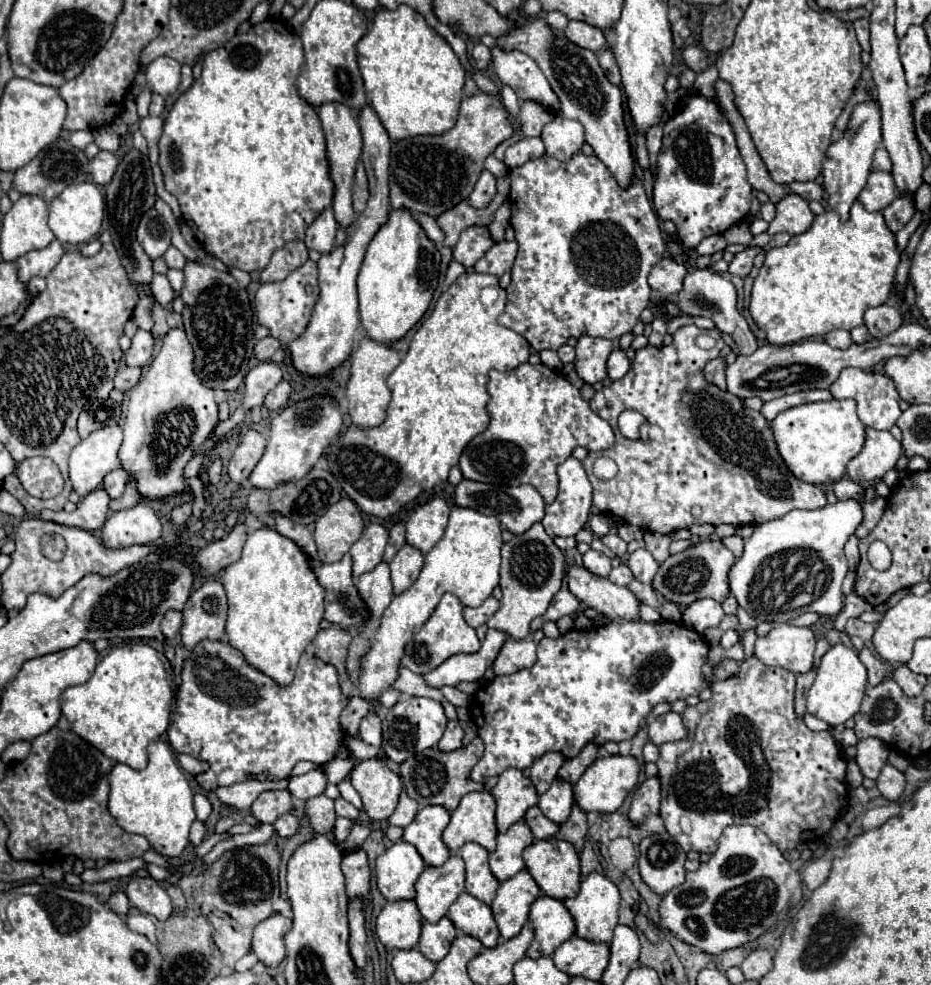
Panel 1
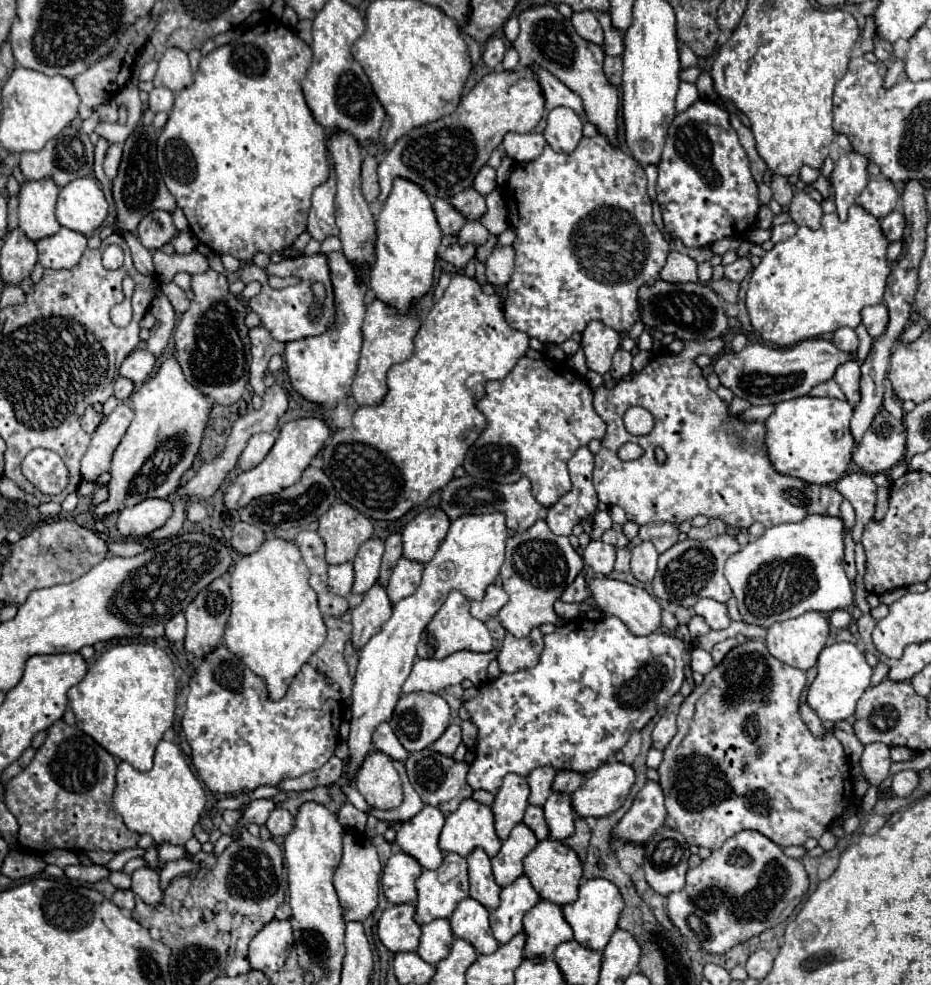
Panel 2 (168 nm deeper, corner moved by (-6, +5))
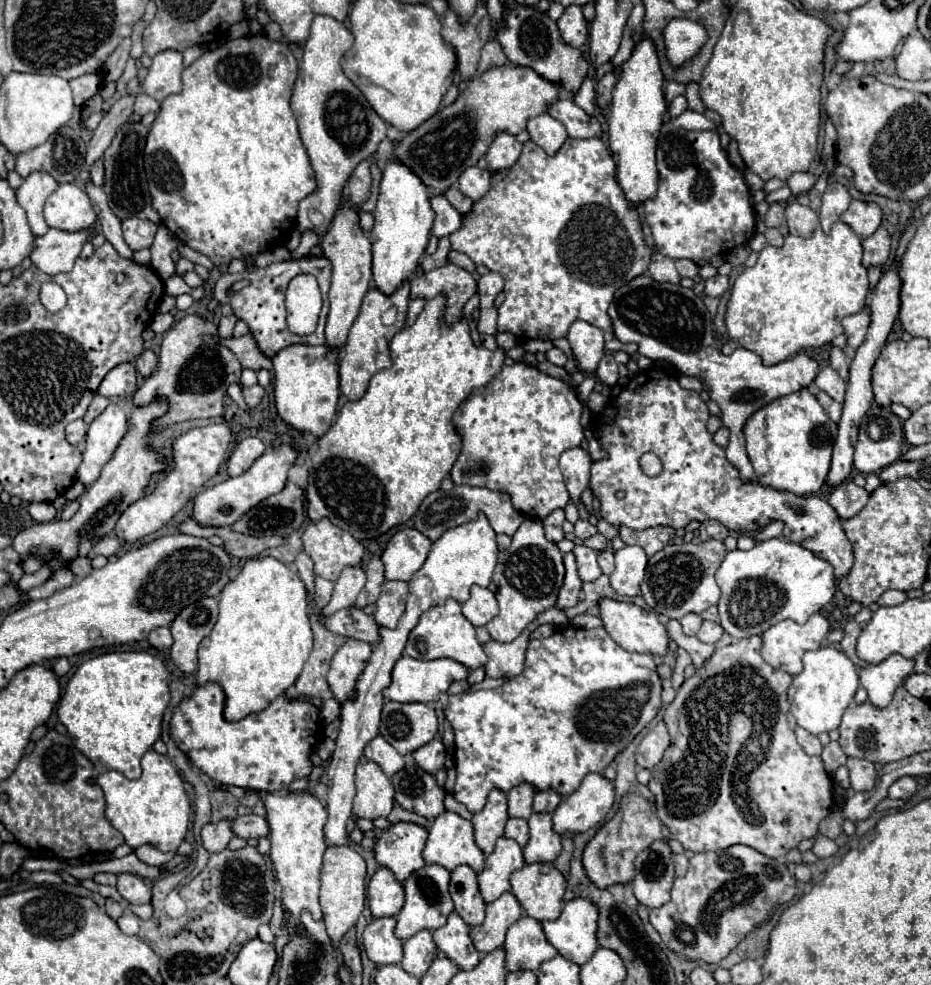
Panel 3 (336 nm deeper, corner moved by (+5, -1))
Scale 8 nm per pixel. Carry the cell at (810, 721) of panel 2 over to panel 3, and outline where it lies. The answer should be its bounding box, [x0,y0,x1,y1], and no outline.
[796,728,822,756]

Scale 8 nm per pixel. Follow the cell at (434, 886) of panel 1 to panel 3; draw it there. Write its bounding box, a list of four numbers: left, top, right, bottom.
[396,864,454,940]

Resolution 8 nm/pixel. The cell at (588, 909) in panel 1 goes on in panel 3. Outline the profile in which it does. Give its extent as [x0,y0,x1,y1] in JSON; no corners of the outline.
[542,898,598,966]

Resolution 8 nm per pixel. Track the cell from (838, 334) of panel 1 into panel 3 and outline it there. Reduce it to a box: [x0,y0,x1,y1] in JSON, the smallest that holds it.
[830,346,852,380]

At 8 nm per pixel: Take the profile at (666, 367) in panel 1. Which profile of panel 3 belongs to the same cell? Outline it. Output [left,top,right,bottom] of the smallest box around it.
[590,370,852,578]

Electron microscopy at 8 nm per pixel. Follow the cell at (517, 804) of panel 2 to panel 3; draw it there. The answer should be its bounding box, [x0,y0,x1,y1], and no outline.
[474,788,508,856]

